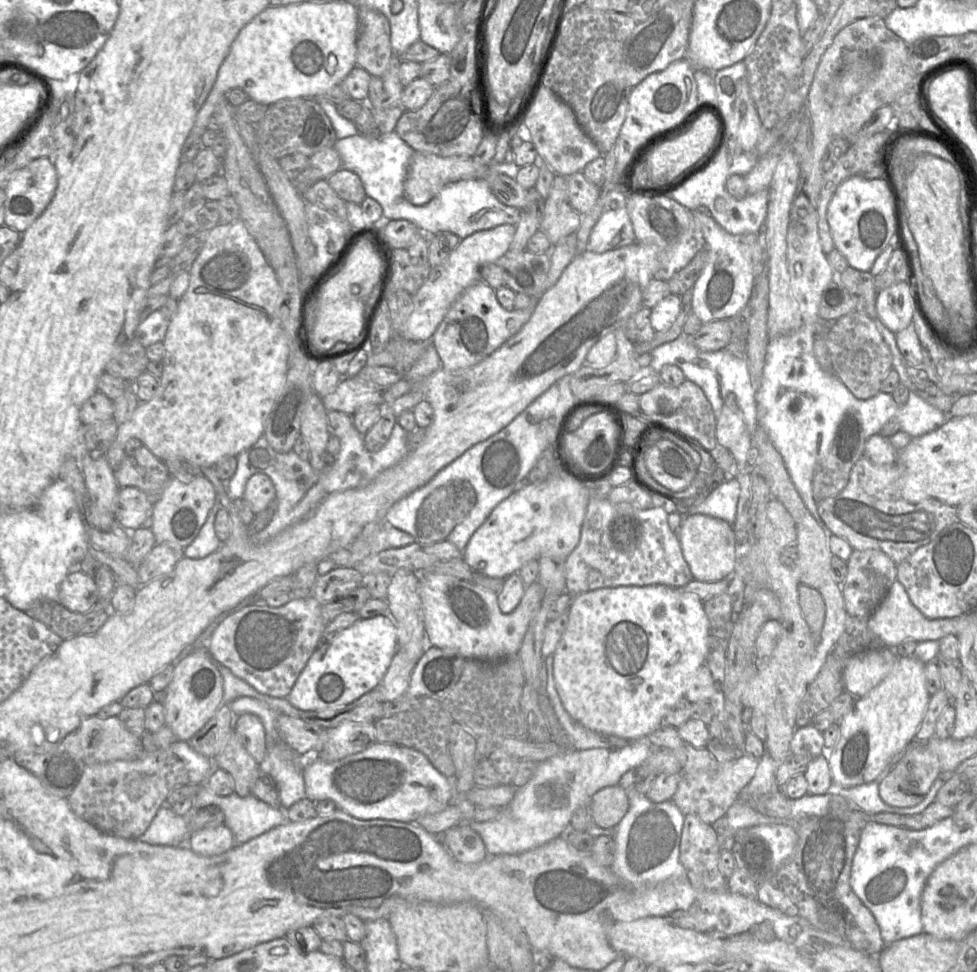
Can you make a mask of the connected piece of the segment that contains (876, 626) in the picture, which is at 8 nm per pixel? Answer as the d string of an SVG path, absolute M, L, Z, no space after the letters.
M896 579L888 594L867 617L869 629L885 644L886 647L895 647L901 642L912 639L917 642L935 640L939 641L949 634L957 635L959 617L929 619L911 602L904 586Z

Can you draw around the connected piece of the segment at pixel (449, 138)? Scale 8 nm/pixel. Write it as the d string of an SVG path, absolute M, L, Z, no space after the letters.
M461 29L461 37L448 53L449 79L434 86L428 101L418 110L405 111L397 121L395 132L414 151L440 157L472 157L482 137L486 116L474 79L474 29Z

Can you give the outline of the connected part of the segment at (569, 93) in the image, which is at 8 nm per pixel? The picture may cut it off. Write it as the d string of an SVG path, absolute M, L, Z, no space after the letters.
M584 3L565 13L559 22L548 58L543 66L540 82L567 104L575 114L584 133L594 142L601 154L611 149L625 120L628 95L631 89L615 82L615 55L637 25L630 16L616 11L599 11L588 8Z

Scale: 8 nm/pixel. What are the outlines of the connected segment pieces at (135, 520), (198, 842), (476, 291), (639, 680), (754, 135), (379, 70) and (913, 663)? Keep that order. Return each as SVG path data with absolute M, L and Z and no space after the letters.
M134 486L121 487L115 511L116 522L124 529L141 528L141 524L151 515L154 501L141 489Z
M222 824L190 833L186 845L199 855L214 856L232 849L237 843L232 831Z
M484 281L476 282L464 290L450 306L444 318L433 333L431 340L441 359L442 368L456 371L478 364L514 336L530 319L534 308L506 310L499 303L495 289Z
M665 585L618 586L599 588L573 596L568 609L568 625L553 653L553 677L561 702L568 714L585 728L629 741L646 740L646 737L663 725L666 713L685 696L689 680L705 665L708 652L709 620L704 602L695 594Z
M752 98L740 106L741 120L733 138L728 137L725 117L720 142L710 159L687 178L667 189L663 196L670 197L689 210L705 206L710 210L713 220L727 233L740 236L743 234L758 234L763 225L768 207L768 189L753 195L737 199L725 190L726 179L733 174L744 176L756 165L758 160L780 140L788 127L786 124L775 124L771 129L762 126Z
M358 7L358 29L356 38L356 66L371 76L380 77L386 71L392 57L390 26L380 12Z
M914 656L898 657L887 676L866 695L858 698L853 709L843 716L839 722L839 740L826 753L834 785L854 787L874 781L891 760L914 741L930 698L926 689L924 664Z

